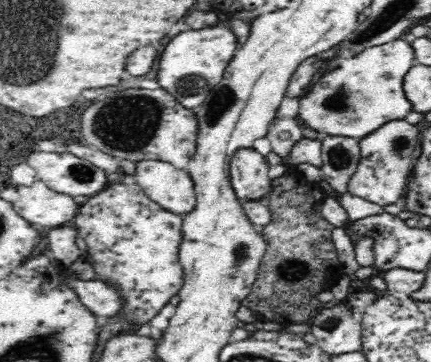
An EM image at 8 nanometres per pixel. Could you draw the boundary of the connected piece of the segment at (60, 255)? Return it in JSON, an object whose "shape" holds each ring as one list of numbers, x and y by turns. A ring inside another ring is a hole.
{"shape":[[75,224,61,225,51,229,48,233,49,246,53,251,53,257,67,268,83,254,83,251,77,247,78,236,79,231]]}

